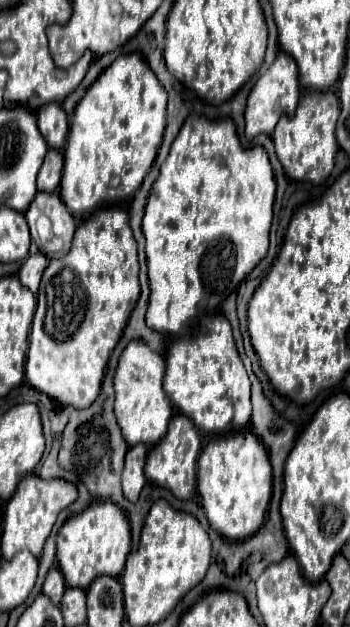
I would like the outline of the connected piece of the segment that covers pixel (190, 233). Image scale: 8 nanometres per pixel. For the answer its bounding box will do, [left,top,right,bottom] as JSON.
[142,118,276,334]

